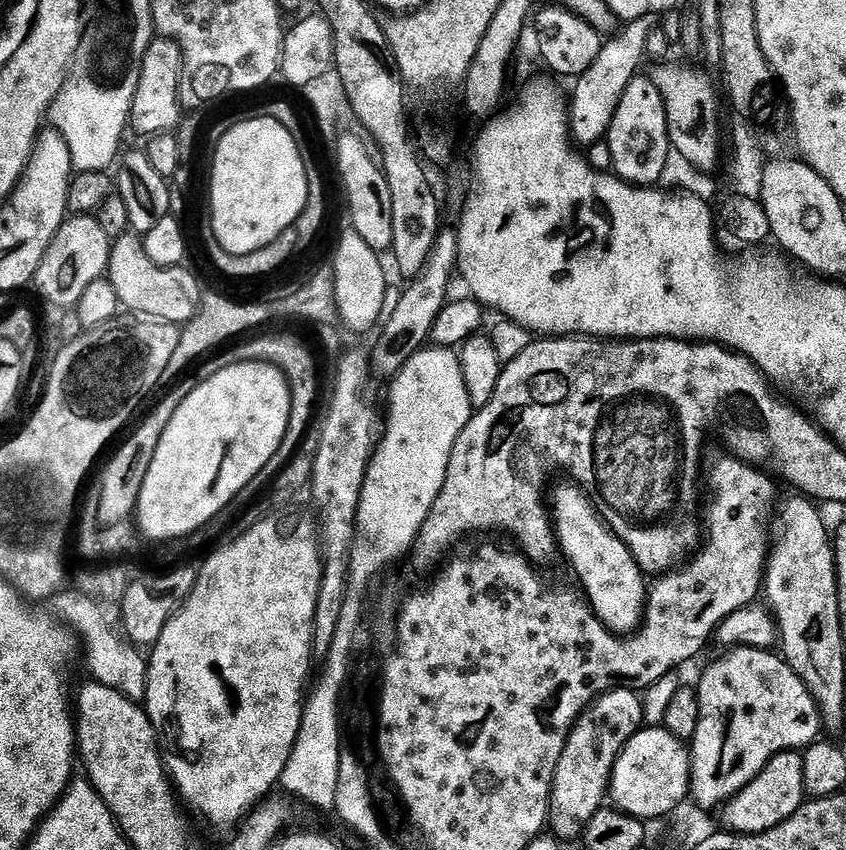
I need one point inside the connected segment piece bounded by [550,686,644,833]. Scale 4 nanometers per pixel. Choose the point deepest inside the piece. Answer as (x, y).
(582, 781)

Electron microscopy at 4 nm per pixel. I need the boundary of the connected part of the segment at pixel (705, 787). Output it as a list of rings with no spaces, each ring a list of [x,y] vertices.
[[[734,648],[725,651],[725,656],[714,661],[700,680],[700,717],[696,736],[690,741],[690,796],[705,810],[719,809],[735,799],[751,780],[758,778],[770,758],[783,752],[803,750],[821,739],[821,712],[816,699],[812,697],[812,691],[804,685],[802,678],[798,678],[796,671],[774,653],[762,648]]]

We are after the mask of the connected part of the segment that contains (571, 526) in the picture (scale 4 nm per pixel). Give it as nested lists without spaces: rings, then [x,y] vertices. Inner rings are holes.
[[[569,483],[558,485],[552,492],[552,504],[550,500],[558,548],[564,551],[577,578],[584,583],[582,591],[600,621],[613,630],[635,629],[646,603],[646,580],[644,584],[641,565],[629,552],[627,543],[618,539],[605,524],[589,493],[575,483]]]

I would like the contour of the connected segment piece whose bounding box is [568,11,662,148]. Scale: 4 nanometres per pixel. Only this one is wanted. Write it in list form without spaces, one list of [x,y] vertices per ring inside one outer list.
[[[651,11],[642,18],[627,21],[623,25],[624,30],[610,42],[605,41],[598,58],[577,77],[570,110],[568,109],[569,133],[577,145],[580,143],[581,147],[587,148],[607,135],[626,86],[641,69],[641,62],[644,62],[646,40],[653,29],[661,25],[661,21],[661,15]]]

